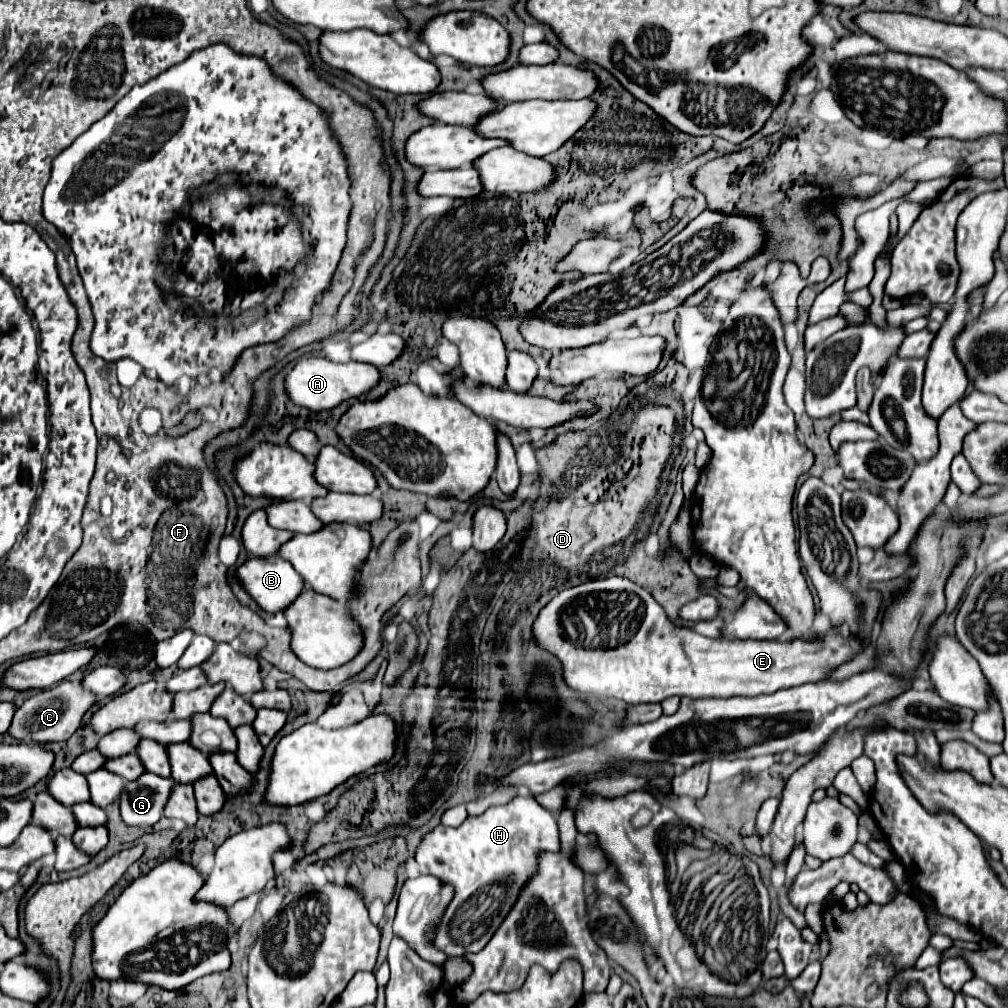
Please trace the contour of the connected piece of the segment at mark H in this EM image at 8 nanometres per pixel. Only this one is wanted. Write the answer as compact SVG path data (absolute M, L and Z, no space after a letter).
M514 796L508 804L490 806L480 816L468 816L458 828L436 826L430 830L420 840L414 860L420 874L432 874L454 888L454 898L434 932L434 948L446 956L482 950L514 904L514 896L526 882L526 872L534 868L532 860L540 850L558 852L560 838L554 816L534 796Z

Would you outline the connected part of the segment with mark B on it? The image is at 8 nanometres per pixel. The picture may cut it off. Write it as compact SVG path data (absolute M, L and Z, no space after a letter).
M276 554L264 558L248 558L244 564L236 568L236 578L242 584L242 588L256 600L256 604L272 614L280 612L286 604L290 604L290 600L294 600L294 596L298 596L298 592L304 588L304 582L296 574L296 570Z

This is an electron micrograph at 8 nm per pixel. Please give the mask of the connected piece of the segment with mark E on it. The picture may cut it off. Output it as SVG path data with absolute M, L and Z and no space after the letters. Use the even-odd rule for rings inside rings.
M622 576L588 580L578 586L558 592L540 612L534 622L534 638L540 648L556 654L564 666L564 680L570 688L582 694L612 696L628 704L662 702L670 696L688 698L730 698L730 696L760 696L774 694L784 688L794 688L806 682L830 678L842 664L860 654L860 638L832 630L810 640L726 640L708 638L692 628L674 626L662 606L638 584ZM586 614L598 624L598 630L586 628Z

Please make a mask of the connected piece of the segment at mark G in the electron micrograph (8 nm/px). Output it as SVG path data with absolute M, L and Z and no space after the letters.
M144 772L120 794L120 816L128 826L154 826L162 818L174 780Z

